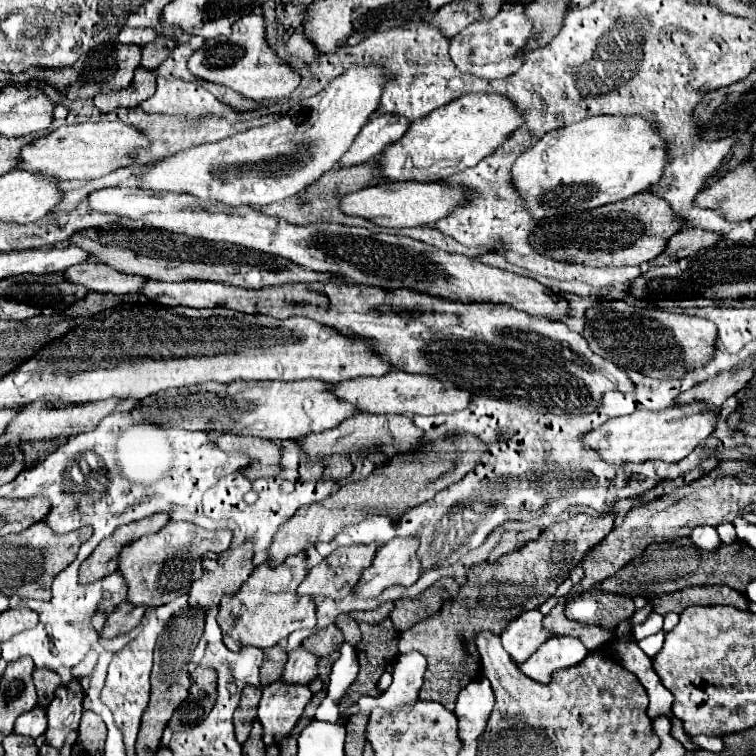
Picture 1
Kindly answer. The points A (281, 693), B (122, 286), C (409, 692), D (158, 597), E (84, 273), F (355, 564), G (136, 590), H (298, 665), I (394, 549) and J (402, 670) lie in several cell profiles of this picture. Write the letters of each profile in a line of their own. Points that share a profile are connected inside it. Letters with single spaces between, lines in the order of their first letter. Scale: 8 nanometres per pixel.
A
B E
C J
D G
F
H
I

